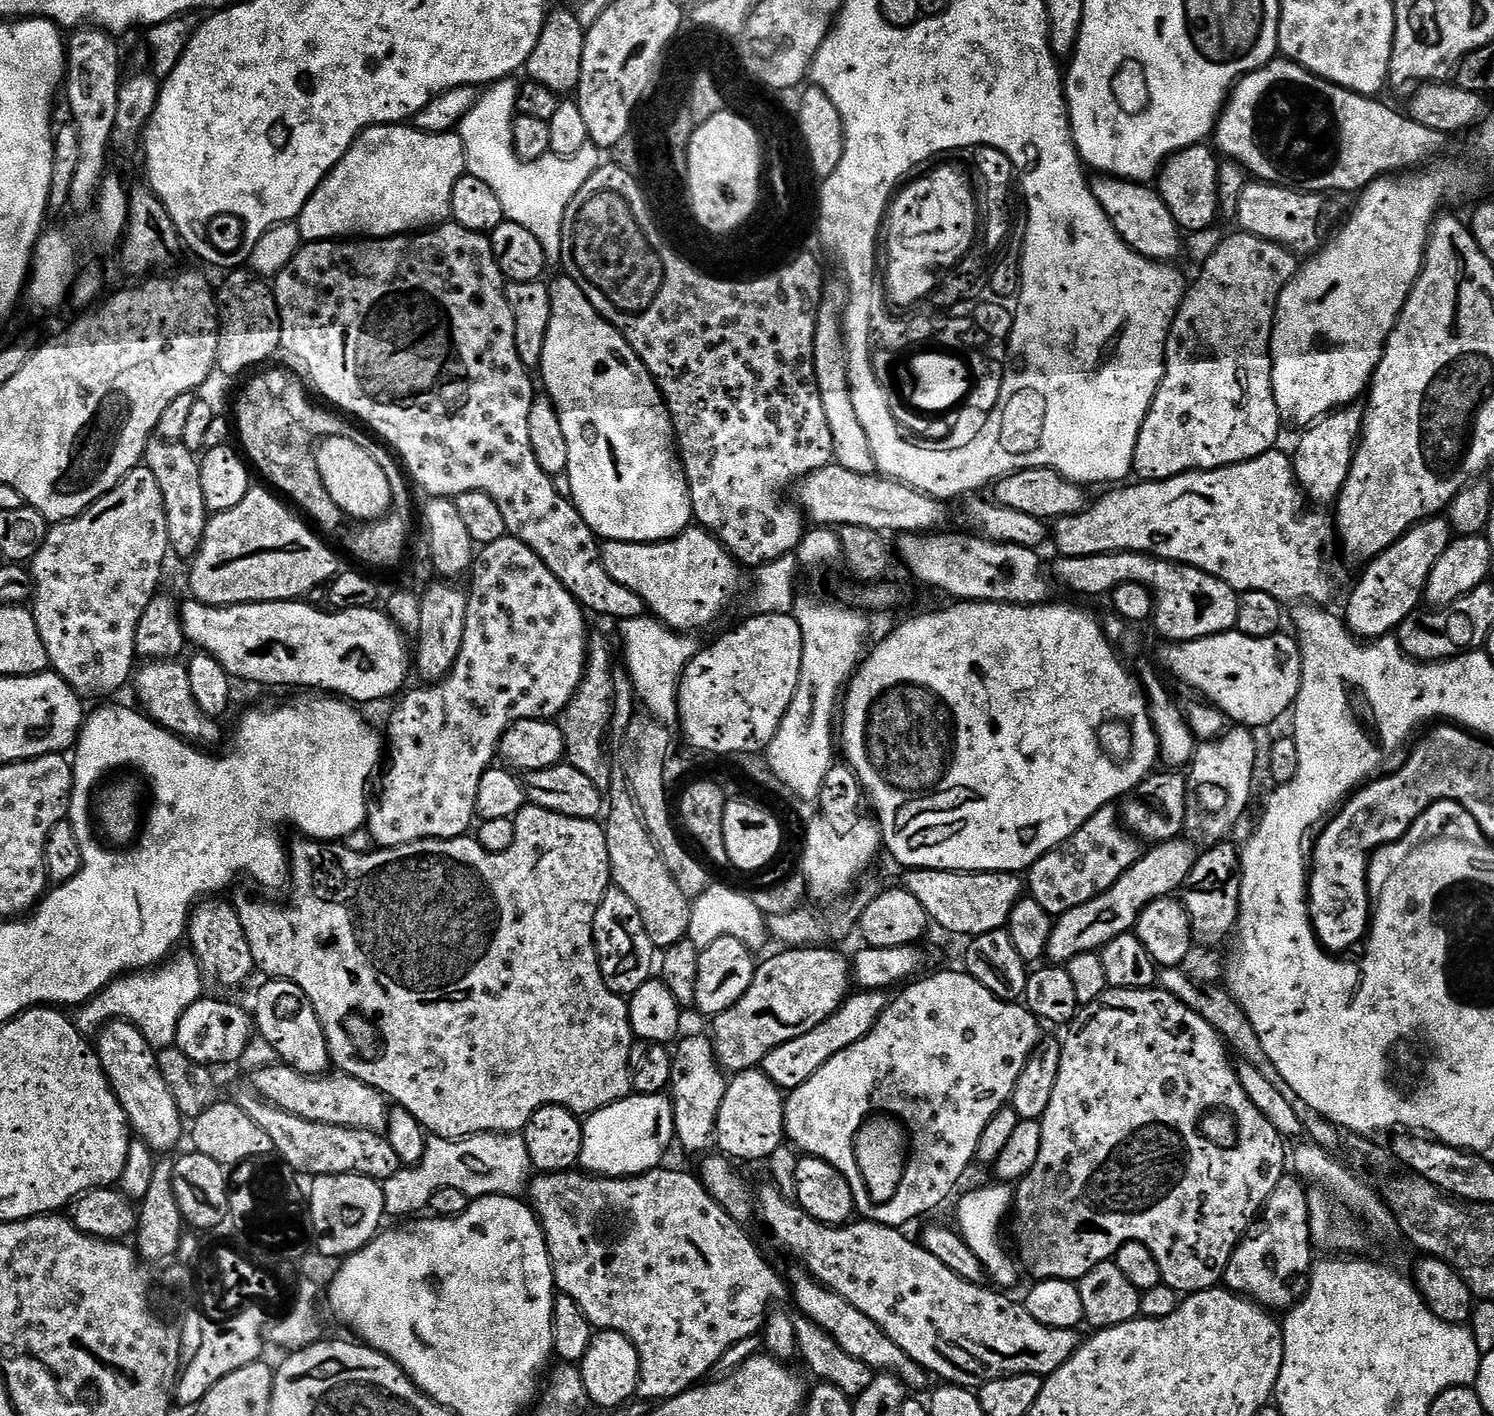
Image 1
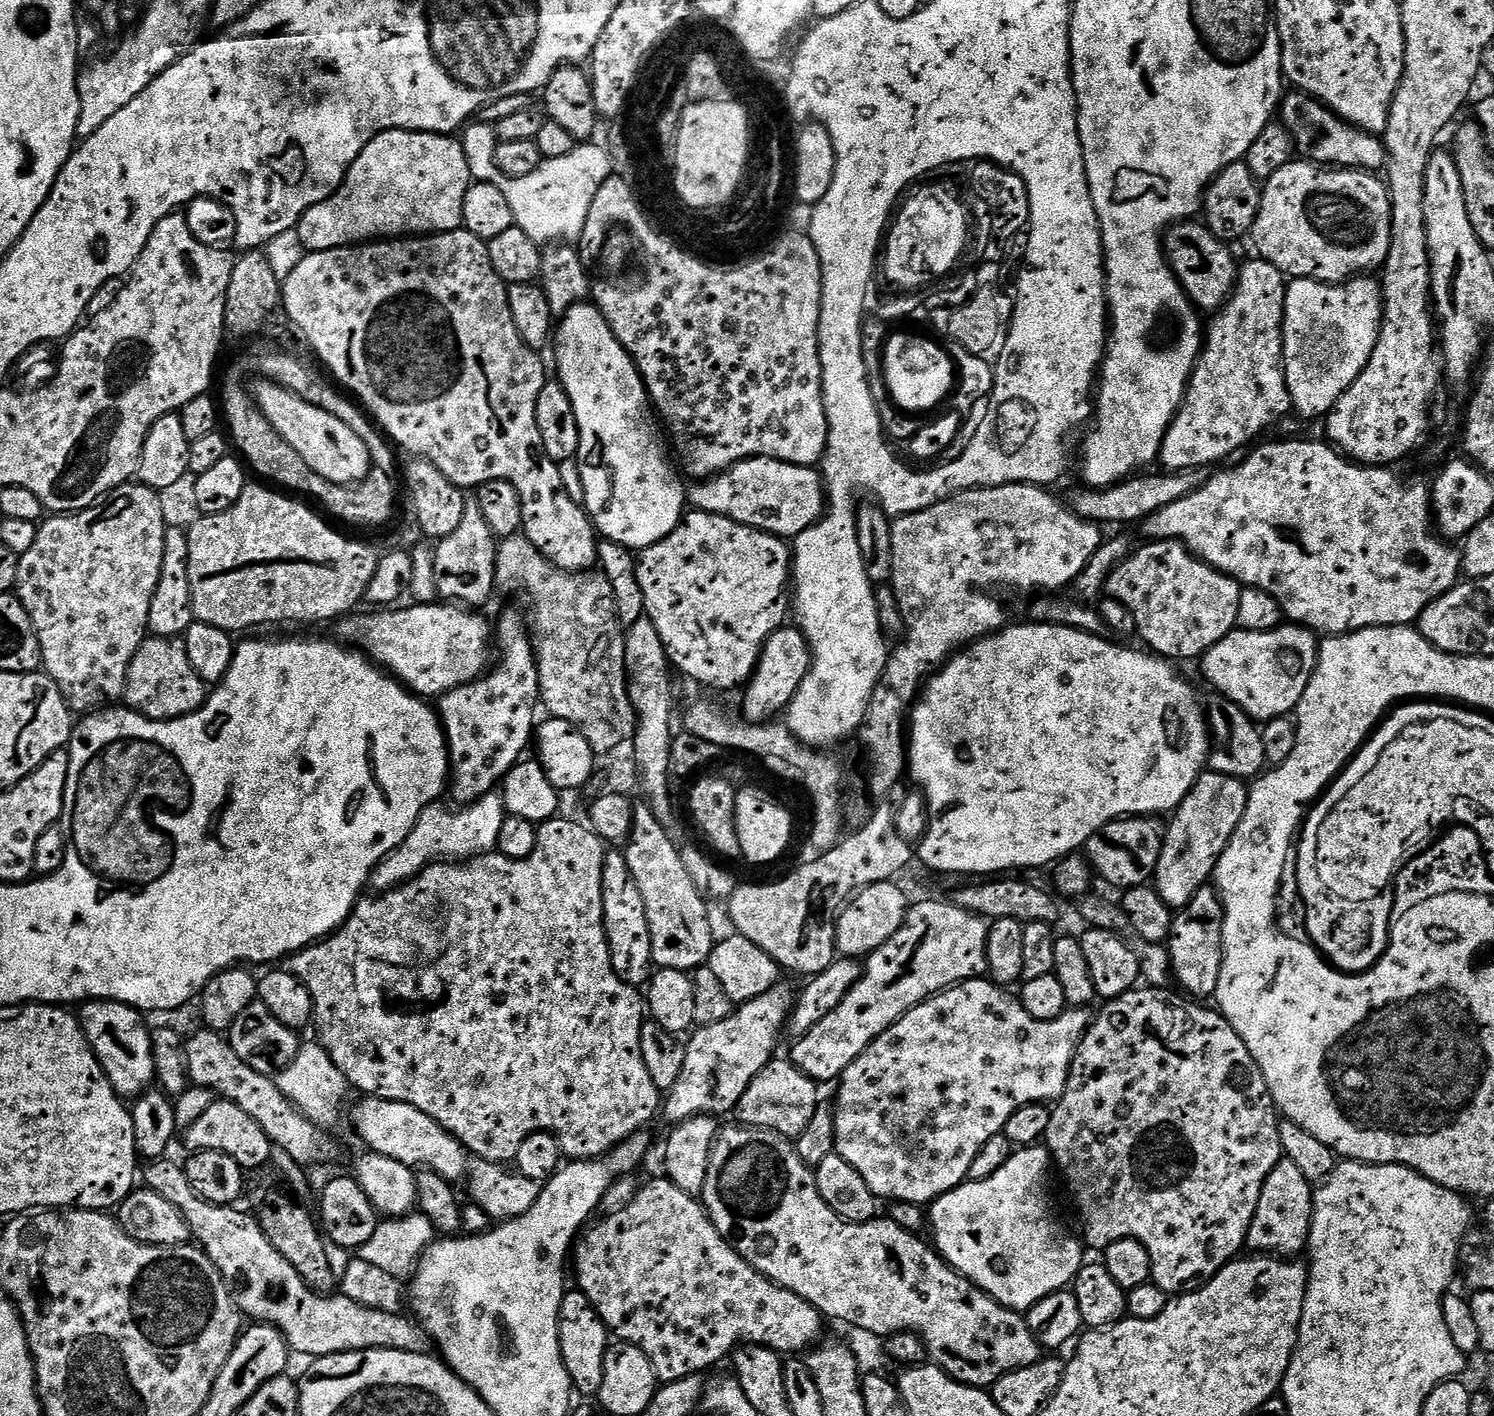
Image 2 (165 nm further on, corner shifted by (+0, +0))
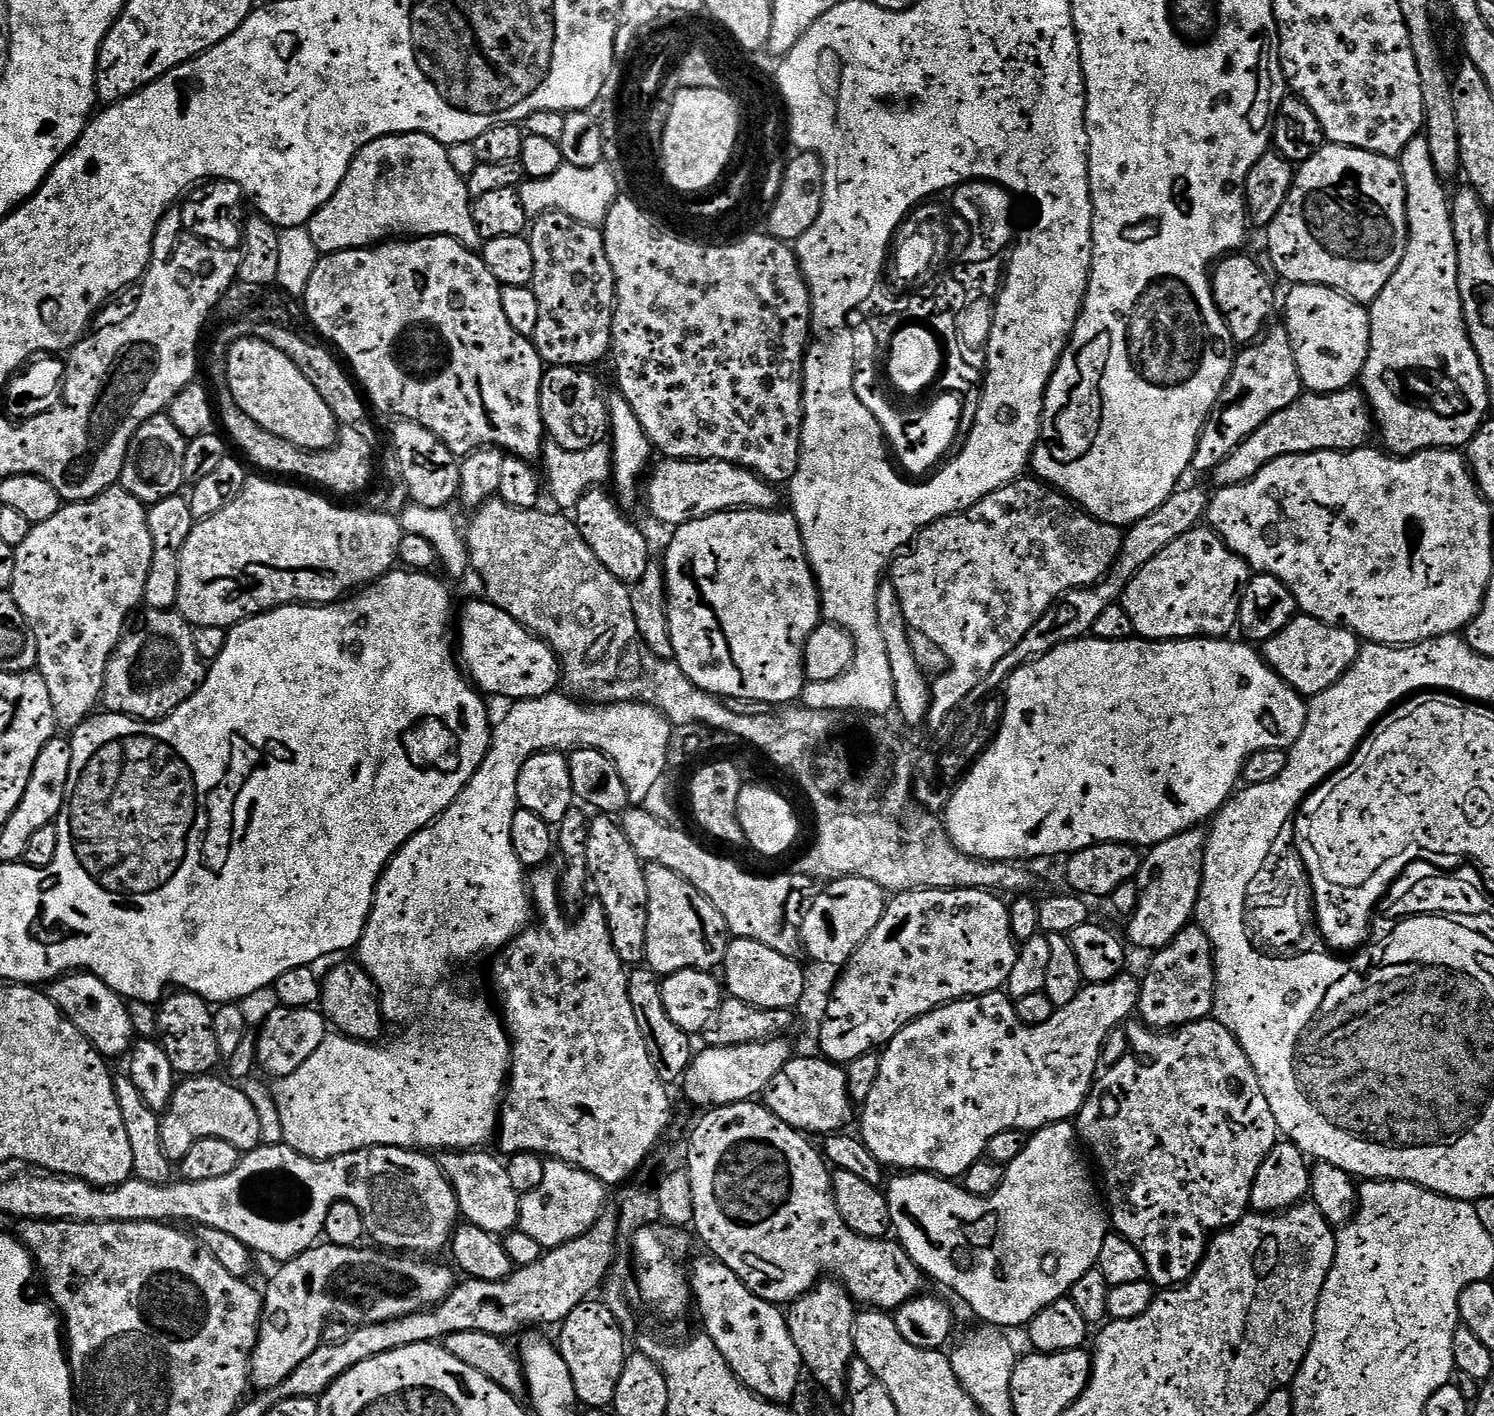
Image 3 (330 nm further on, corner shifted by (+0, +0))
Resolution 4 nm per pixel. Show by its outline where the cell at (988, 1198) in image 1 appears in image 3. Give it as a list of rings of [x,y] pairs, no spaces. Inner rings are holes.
[[[1072,1122],[1047,1124],[1045,1128],[1036,1129],[1035,1132],[1028,1136],[1028,1145],[1024,1147],[1024,1152],[1018,1154],[1018,1158],[1014,1158],[1014,1162],[1006,1165],[1002,1186],[998,1186],[998,1190],[994,1190],[994,1194],[986,1197],[970,1194],[959,1183],[943,1176],[933,1176],[930,1172],[915,1171],[893,1175],[896,1177],[893,1180],[891,1177],[887,1181],[886,1195],[888,1205],[890,1206],[892,1232],[895,1239],[907,1250],[910,1258],[914,1258],[914,1262],[922,1269],[929,1281],[937,1280],[938,1283],[945,1284],[948,1288],[953,1288],[972,1307],[973,1314],[978,1319],[984,1320],[980,1322],[988,1326],[995,1326],[1000,1330],[1016,1328],[1019,1324],[1021,1326],[1031,1324],[1032,1320],[1043,1308],[1050,1306],[1056,1300],[1065,1299],[1071,1293],[1074,1282],[1078,1282],[1078,1278],[1082,1278],[1082,1274],[1086,1274],[1091,1268],[1097,1267],[1100,1251],[1102,1250],[1102,1242],[1110,1234],[1109,1213],[1102,1203],[1102,1196],[1098,1191],[1097,1181],[1096,1184],[1092,1181],[1092,1176],[1088,1173],[1088,1168],[1084,1165],[1083,1158],[1076,1153],[1077,1140],[1078,1133],[1075,1123]]]

